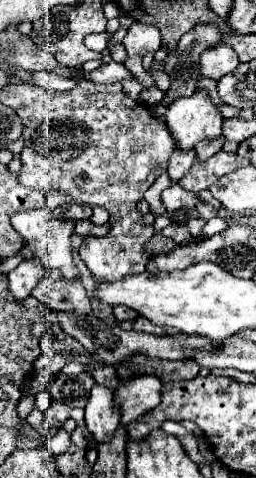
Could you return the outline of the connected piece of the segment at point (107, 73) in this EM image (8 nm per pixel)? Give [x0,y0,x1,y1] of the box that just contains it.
[79,63,131,83]

